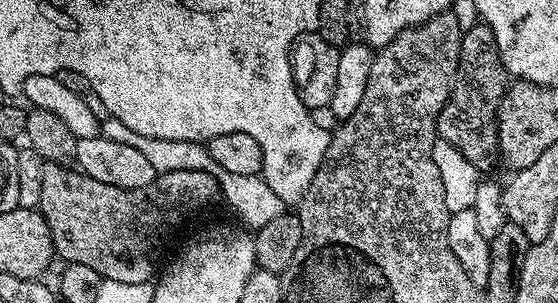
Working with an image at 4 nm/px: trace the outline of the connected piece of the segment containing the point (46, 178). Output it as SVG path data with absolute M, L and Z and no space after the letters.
M44 163L43 173L41 174L41 202L37 211L45 218L45 222L49 226L49 234L53 245L53 252L56 257L59 256L63 262L67 264L80 264L81 266L90 266L91 269L97 270L97 274L102 276L104 280L112 280L113 282L133 282L134 284L148 283L156 275L155 272L155 239L162 234L166 228L175 228L190 212L195 212L198 208L203 208L211 199L217 196L217 180L216 177L207 170L173 170L172 172L160 172L156 175L153 182L149 182L149 186L141 186L140 188L118 188L117 186L109 186L105 182L97 182L97 178L89 178L83 172L76 170L71 166L61 164Z

